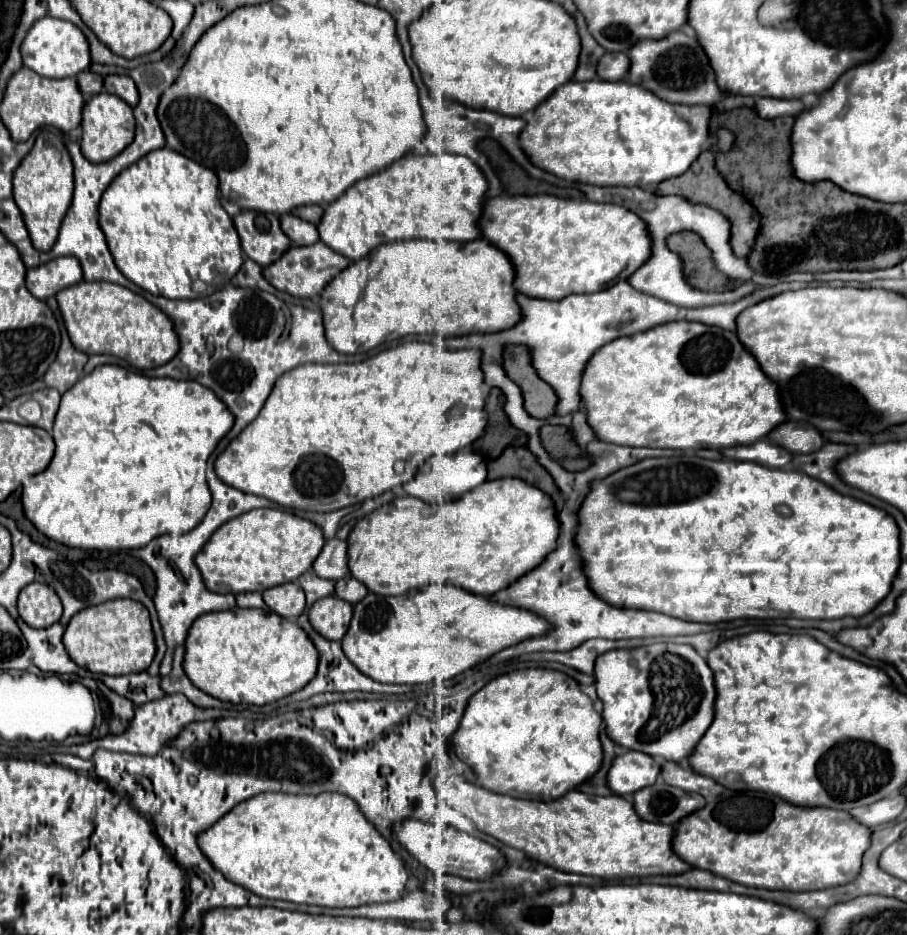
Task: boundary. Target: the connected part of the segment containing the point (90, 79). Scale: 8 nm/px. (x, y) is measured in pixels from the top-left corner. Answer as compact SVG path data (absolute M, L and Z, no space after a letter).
M87 69L87 71L81 71L77 75L77 85L79 85L79 91L81 91L83 99L89 99L91 95L95 95L103 89L103 77L97 75L97 73L91 73Z

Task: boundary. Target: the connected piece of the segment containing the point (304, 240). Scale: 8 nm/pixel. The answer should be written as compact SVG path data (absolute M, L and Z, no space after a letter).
M291 213L281 215L281 231L289 237L289 241L293 245L311 245L311 243L319 241L315 225L309 221L303 221Z

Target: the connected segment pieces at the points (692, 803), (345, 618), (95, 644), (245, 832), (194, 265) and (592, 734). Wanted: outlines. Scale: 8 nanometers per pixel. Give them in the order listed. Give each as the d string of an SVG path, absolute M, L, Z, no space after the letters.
M657 779L649 789L633 793L633 807L637 815L645 821L659 821L665 825L675 825L681 817L701 809L705 799L697 793L685 793Z
M325 597L311 605L309 623L311 627L327 637L329 641L339 641L349 627L349 617L353 615L353 607L337 597Z
M111 599L71 617L63 633L63 645L69 657L91 673L121 675L147 669L155 657L155 641L149 611L133 599Z
M341 793L255 795L201 831L197 845L227 881L267 899L359 907L399 899L409 881L405 863L365 821L357 803Z
M165 147L147 153L109 183L99 201L99 225L117 269L151 295L207 297L243 265L237 231L219 201L217 175Z
M517 669L495 677L469 699L459 729L453 733L453 747L457 757L475 771L477 785L511 797L551 801L599 771L603 759L599 725L601 715L573 677L553 669Z

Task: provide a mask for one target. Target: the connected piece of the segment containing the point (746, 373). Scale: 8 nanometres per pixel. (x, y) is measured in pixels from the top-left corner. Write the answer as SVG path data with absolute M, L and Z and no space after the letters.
M673 321L657 325L649 331L635 333L629 337L619 337L617 341L611 341L597 349L593 357L587 361L585 371L581 373L581 387L579 387L581 399L587 409L587 423L595 431L595 435L605 443L615 445L629 445L629 447L659 447L659 449L723 449L729 445L749 445L749 441L759 441L761 437L767 437L769 431L779 425L785 419L785 413L781 413L781 401L777 393L777 385L769 381L761 367L757 365L755 357L743 349L737 335L733 331L723 331L717 327L709 327L703 323L689 323L689 321Z

